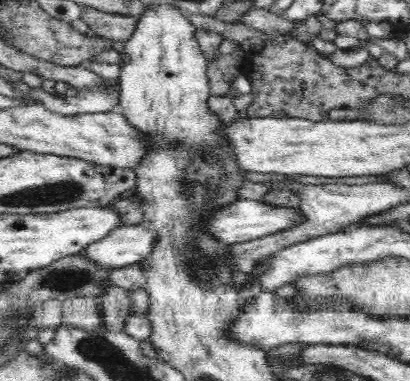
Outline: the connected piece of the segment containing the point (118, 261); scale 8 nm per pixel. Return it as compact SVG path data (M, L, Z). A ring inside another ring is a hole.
M138 223L116 227L74 255L80 255L97 266L120 269L140 262L154 245L155 230Z

